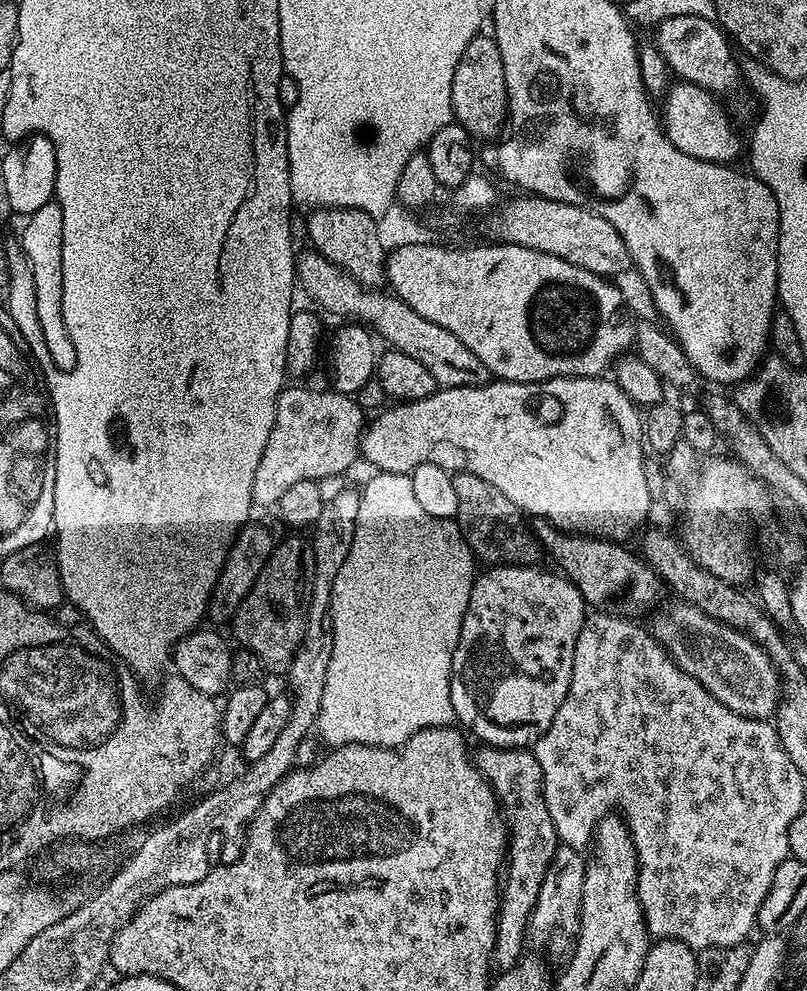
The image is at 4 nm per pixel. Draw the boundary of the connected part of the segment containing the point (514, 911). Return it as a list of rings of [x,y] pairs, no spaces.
[[[480,746],[477,752],[475,749],[474,763],[492,787],[506,825],[506,863],[499,887],[500,910],[496,913],[494,964],[500,972],[509,972],[525,951],[524,935],[529,935],[538,890],[542,890],[542,878],[546,878],[546,870],[550,866],[550,858],[554,858],[558,841],[554,822],[550,822],[550,810],[546,810],[542,766],[538,766],[535,751]]]

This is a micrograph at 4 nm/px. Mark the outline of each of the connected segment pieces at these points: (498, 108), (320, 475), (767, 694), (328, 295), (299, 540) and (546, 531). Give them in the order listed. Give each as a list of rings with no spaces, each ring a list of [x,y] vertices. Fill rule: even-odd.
[[[477,34],[470,40],[470,45],[466,46],[465,53],[459,59],[454,80],[451,82],[453,119],[477,141],[496,137],[508,120],[508,91],[501,51],[498,50],[495,37],[484,35]]]
[[[285,387],[276,403],[274,430],[270,430],[270,438],[266,442],[266,450],[262,450],[262,462],[258,462],[258,470],[254,470],[254,486],[252,487],[252,503],[257,509],[271,509],[294,486],[303,480],[322,481],[331,476],[345,475],[345,471],[360,456],[360,435],[366,427],[366,413],[359,408],[351,395],[344,395],[335,390],[315,392],[312,388]]]
[[[685,602],[665,603],[651,613],[652,637],[668,651],[668,657],[690,678],[702,682],[718,702],[736,714],[768,720],[780,702],[782,681],[772,660],[749,636],[710,618]]]
[[[307,251],[296,256],[296,279],[299,291],[304,291],[317,304],[317,309],[325,308],[332,316],[345,316],[345,321],[363,325],[380,340],[384,339],[395,351],[410,354],[410,358],[422,362],[422,366],[430,370],[440,388],[482,386],[489,383],[490,373],[486,366],[482,366],[482,358],[478,358],[474,350],[462,346],[462,342],[458,342],[450,330],[442,330],[442,326],[430,322],[430,318],[422,318],[418,310],[410,310],[410,306],[406,306],[406,302],[394,294],[359,284],[353,276],[334,266],[334,262],[330,262],[322,253]]]
[[[292,534],[289,540],[281,539],[276,549],[268,555],[267,562],[262,566],[250,594],[237,606],[230,617],[232,632],[241,649],[248,649],[258,656],[269,673],[283,673],[288,663],[294,658],[298,646],[304,637],[306,622],[308,621],[308,603],[312,597],[312,583],[314,582],[314,554],[312,545],[300,534]]]
[[[542,519],[535,521],[534,535],[546,556],[582,594],[589,609],[603,609],[611,615],[625,618],[641,618],[647,617],[661,603],[660,595],[666,592],[665,583],[645,559],[624,548],[628,546],[623,543],[565,532]]]

